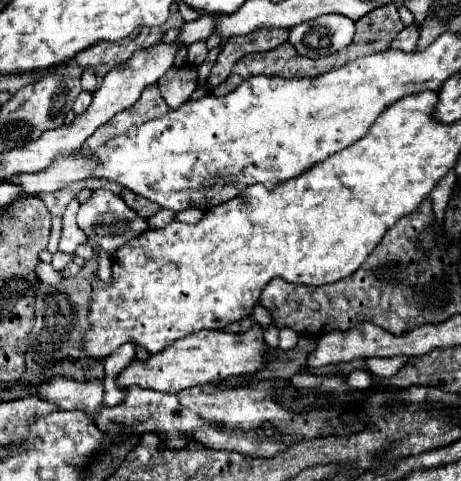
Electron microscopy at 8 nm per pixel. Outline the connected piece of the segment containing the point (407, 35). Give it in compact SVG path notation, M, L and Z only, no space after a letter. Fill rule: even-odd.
M412 23L398 35L398 39L394 39L392 47L402 49L402 51L414 51L418 45L418 37L420 37L420 27L416 23Z

